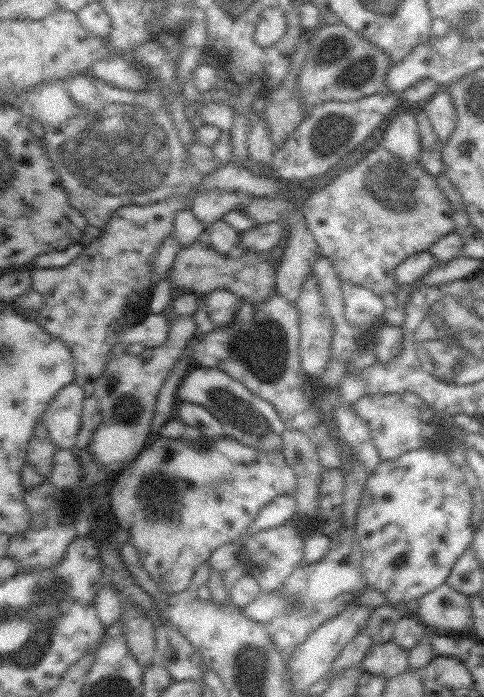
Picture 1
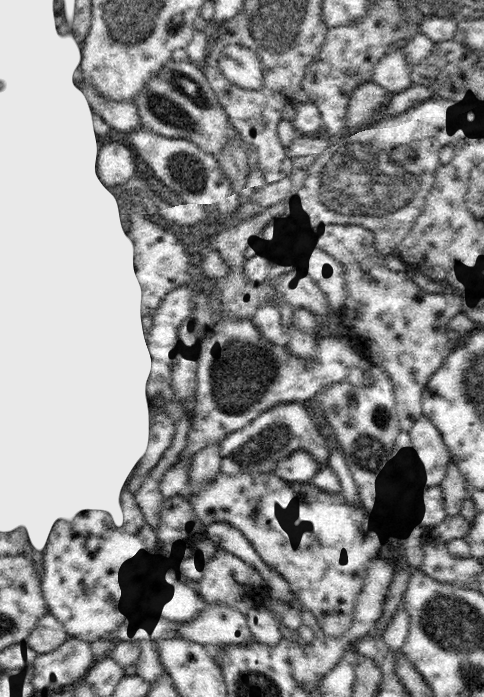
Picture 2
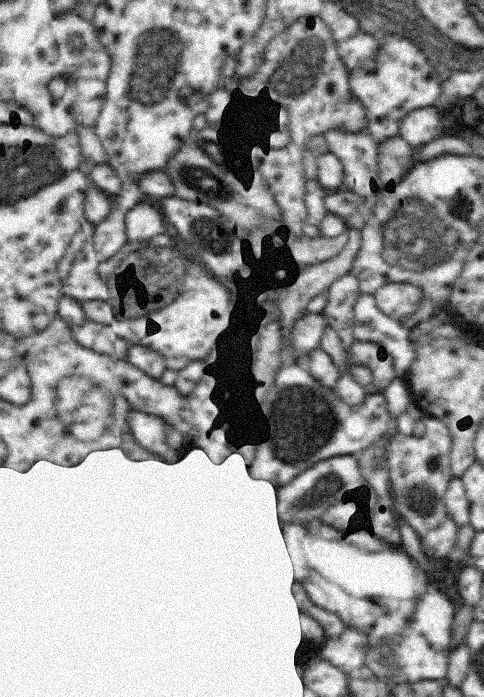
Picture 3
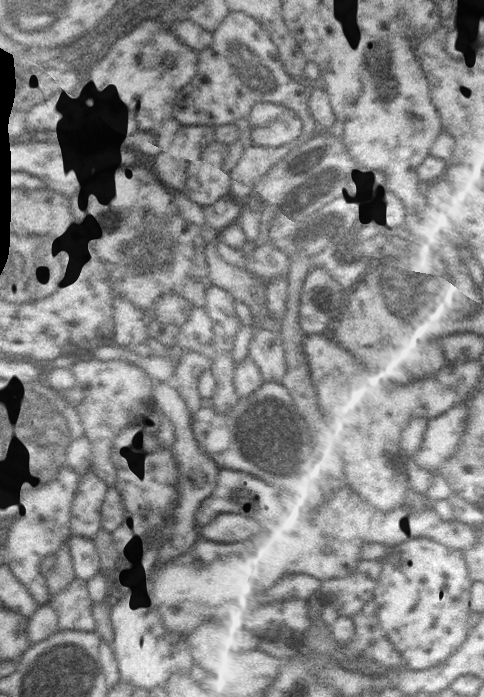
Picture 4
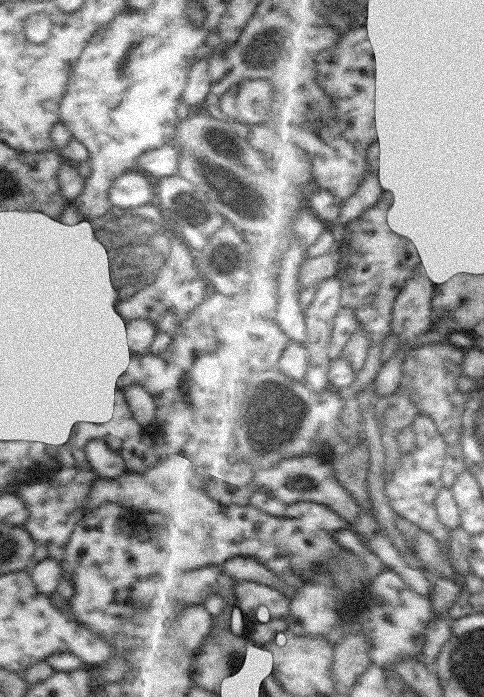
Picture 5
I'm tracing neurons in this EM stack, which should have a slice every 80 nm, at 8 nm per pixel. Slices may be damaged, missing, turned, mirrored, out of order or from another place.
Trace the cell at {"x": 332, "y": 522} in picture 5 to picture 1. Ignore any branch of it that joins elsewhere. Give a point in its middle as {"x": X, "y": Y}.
{"x": 198, "y": 416}

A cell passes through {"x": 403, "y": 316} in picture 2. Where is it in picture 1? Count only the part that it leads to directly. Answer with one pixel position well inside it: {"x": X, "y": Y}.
{"x": 104, "y": 294}

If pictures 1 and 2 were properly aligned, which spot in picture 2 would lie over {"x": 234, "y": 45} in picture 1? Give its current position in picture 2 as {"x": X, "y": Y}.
{"x": 279, "y": 90}

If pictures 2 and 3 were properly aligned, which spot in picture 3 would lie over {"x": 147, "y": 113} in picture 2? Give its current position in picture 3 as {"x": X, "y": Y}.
{"x": 168, "y": 178}

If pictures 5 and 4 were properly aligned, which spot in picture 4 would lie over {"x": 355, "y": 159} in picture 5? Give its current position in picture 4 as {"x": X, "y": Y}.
{"x": 192, "y": 166}

